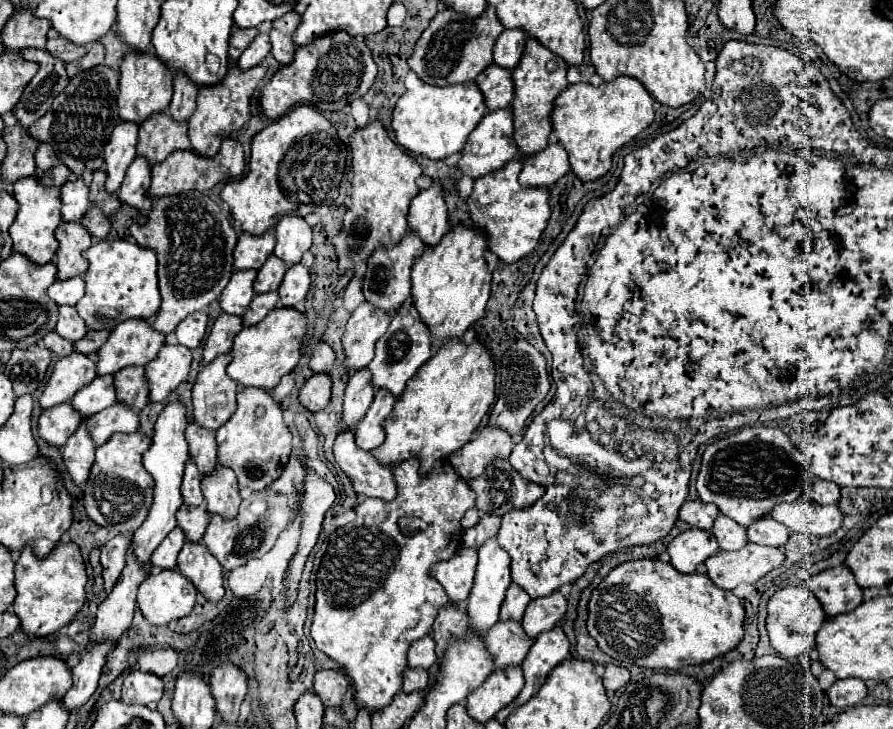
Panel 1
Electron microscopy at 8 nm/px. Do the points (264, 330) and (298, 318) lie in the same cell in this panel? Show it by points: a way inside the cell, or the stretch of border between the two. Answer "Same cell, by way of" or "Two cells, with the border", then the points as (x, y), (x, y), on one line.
Same cell, by way of (261, 336), (278, 329)

